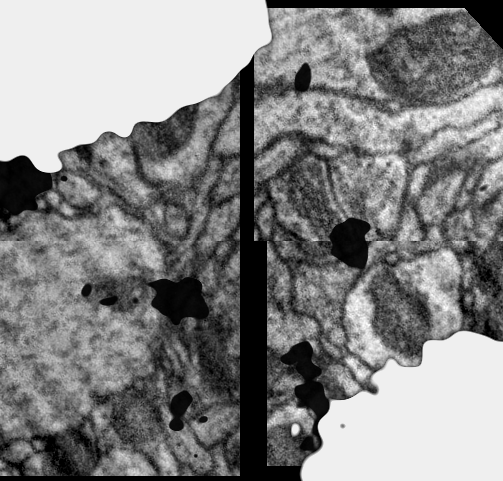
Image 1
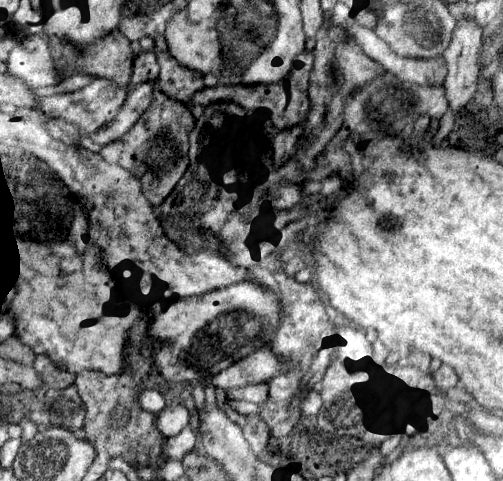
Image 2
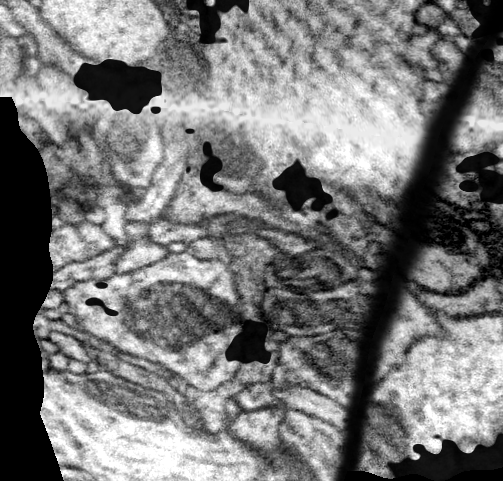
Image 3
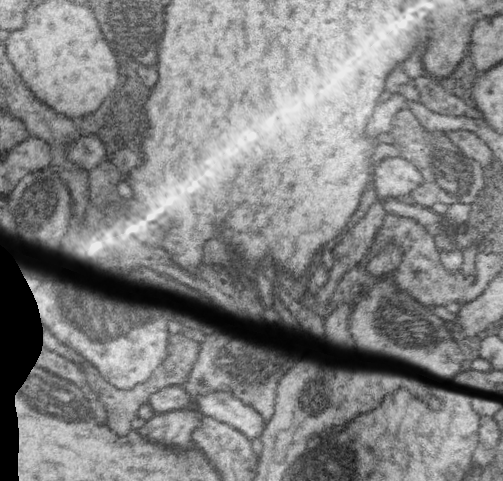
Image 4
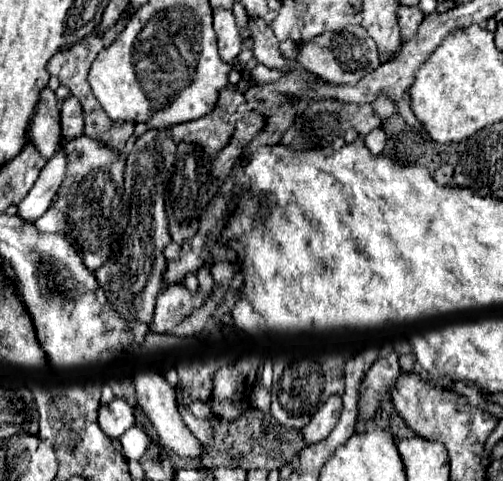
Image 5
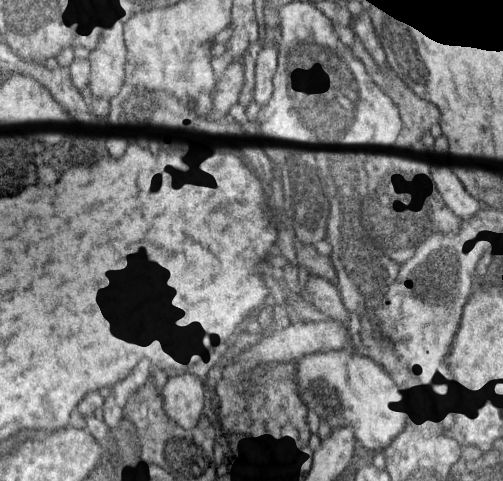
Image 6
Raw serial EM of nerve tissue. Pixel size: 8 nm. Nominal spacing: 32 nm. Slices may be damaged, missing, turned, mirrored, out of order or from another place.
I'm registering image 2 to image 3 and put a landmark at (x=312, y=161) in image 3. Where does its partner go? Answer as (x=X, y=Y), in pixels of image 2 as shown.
(x=356, y=187)

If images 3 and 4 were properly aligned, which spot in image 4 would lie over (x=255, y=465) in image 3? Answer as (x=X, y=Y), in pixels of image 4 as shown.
(x=161, y=473)

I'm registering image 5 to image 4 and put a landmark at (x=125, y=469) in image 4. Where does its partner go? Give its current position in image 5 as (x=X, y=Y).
(x=11, y=68)

